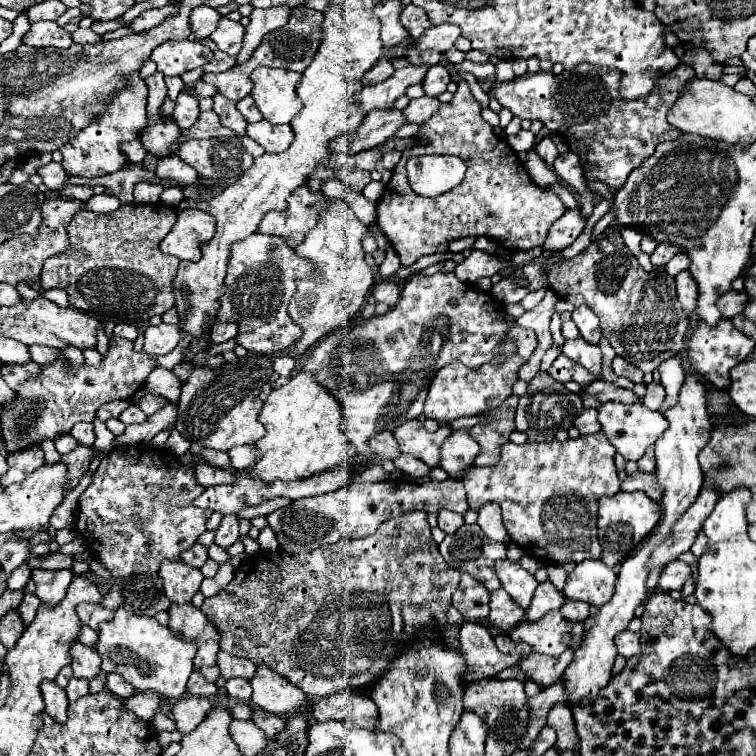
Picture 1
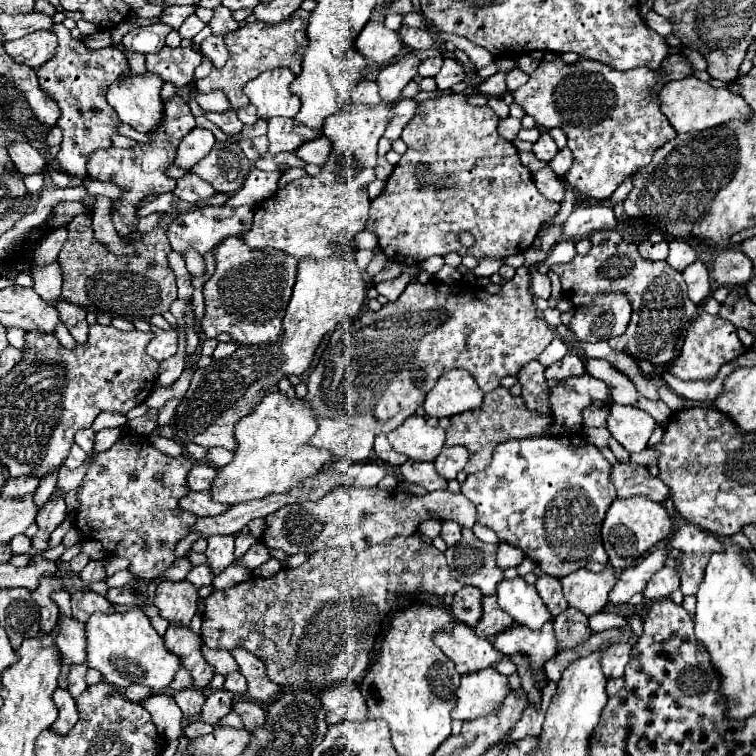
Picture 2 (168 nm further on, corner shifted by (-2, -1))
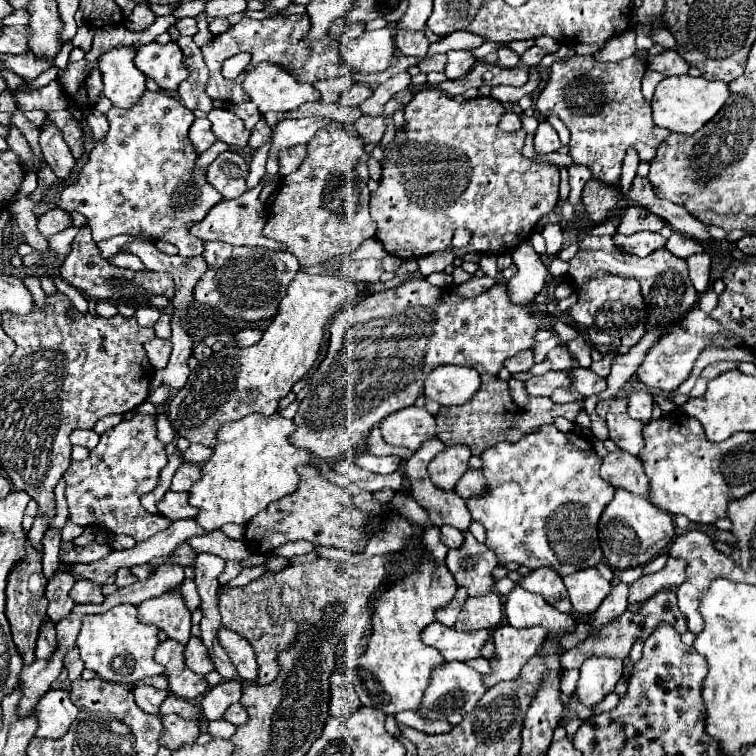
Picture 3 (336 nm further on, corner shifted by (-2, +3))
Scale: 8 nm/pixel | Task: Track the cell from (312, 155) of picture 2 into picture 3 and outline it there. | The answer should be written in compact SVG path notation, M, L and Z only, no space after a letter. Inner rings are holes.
M300 144L300 146L292 146L292 148L282 150L282 154L278 154L278 156L280 156L280 174L286 176L286 174L294 172L300 166L302 158L306 158L308 154L306 154L306 146Z

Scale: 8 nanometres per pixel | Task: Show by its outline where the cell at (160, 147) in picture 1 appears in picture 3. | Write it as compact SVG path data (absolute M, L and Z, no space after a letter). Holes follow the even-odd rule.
M114 48L98 60L104 78L104 96L122 110L136 106L146 92L148 76L134 66L134 56L134 48Z

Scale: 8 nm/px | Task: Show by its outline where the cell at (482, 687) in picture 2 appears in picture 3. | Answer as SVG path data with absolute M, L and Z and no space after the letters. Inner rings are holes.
M446 662L442 670L434 670L434 678L426 688L426 698L424 698L426 710L422 710L422 714L430 716L430 720L446 720L450 724L458 724L464 714L476 708L484 692L486 692L486 686L482 682L482 674L478 674L464 662Z

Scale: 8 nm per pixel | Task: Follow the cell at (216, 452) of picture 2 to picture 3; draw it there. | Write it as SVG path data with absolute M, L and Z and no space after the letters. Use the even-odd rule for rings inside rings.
M190 444L190 448L186 452L182 452L186 462L200 464L200 466L204 466L210 460L212 454L214 454L214 450L208 448L208 446L202 446L202 444Z

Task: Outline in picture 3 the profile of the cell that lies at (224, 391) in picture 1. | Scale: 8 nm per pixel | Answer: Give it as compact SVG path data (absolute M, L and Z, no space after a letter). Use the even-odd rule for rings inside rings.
M298 272L260 342L248 348L222 348L214 352L192 370L186 386L172 396L168 402L168 418L176 434L214 448L218 444L216 432L222 424L262 410L266 416L274 414L278 400L286 396L316 362L326 322L342 310L346 300L354 300L356 296L358 288L352 280L336 274Z

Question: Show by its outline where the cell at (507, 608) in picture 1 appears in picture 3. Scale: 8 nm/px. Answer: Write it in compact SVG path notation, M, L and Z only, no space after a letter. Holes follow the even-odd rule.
M496 592L482 598L468 598L462 608L462 618L458 618L458 626L454 628L462 632L474 632L480 628L494 630L502 622L502 616L504 606Z

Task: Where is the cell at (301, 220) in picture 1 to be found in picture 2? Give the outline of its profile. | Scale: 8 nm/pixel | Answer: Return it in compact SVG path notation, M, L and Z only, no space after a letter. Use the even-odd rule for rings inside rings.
M390 102L376 106L350 104L350 112L334 114L324 122L324 136L334 144L332 152L316 176L302 176L288 182L274 196L264 200L254 214L254 226L244 242L250 248L282 250L298 260L322 260L334 254L352 258L356 254L354 236L368 220L368 184L376 180L376 144L392 118ZM338 244L342 248L338 248Z

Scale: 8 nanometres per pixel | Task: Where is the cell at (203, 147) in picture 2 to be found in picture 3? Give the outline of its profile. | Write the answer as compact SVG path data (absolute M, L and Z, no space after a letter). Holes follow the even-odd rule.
M196 118L194 124L190 126L190 144L192 144L192 148L200 154L200 152L208 150L214 142L216 142L216 136L212 132L210 120L208 118Z

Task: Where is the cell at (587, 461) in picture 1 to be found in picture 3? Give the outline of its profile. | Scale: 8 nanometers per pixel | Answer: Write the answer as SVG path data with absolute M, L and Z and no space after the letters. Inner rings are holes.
M552 424L528 434L518 442L500 442L480 456L486 488L466 500L472 520L486 528L486 546L496 554L500 564L516 562L528 568L554 568L560 576L596 566L604 556L598 542L598 520L614 498L614 488L600 478L602 458L594 452L590 440L576 432L560 432Z

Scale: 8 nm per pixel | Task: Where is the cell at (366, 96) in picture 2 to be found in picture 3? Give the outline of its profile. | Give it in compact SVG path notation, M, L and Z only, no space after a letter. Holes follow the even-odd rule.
M352 84L346 92L340 94L338 102L342 106L360 106L370 96L372 96L372 88L370 86L366 86L366 84Z

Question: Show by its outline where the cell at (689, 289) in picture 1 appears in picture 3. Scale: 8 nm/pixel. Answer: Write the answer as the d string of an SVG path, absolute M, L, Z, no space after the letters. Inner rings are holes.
M700 252L700 254L690 256L686 262L688 262L688 270L690 270L690 280L696 288L696 292L704 294L710 284L710 254Z

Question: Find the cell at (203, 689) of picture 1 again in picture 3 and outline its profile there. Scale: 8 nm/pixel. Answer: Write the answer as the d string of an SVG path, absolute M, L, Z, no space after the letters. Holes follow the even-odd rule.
M162 718L164 734L160 738L160 744L168 746L170 750L176 750L180 744L196 742L200 734L198 720L186 720L186 718Z

